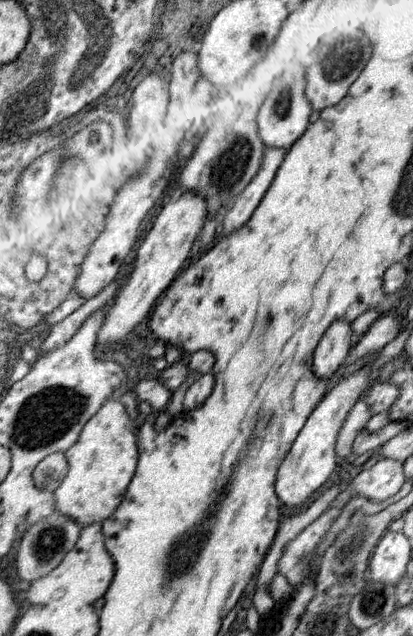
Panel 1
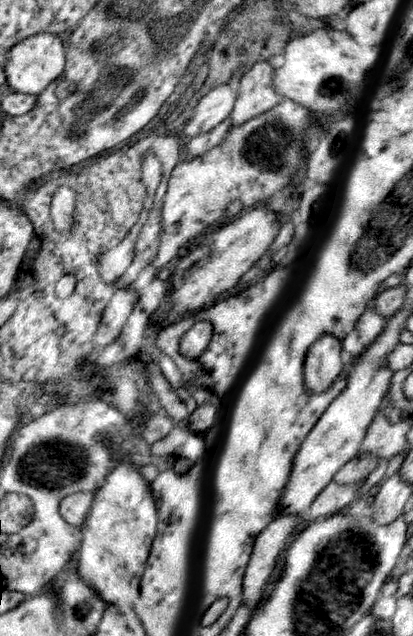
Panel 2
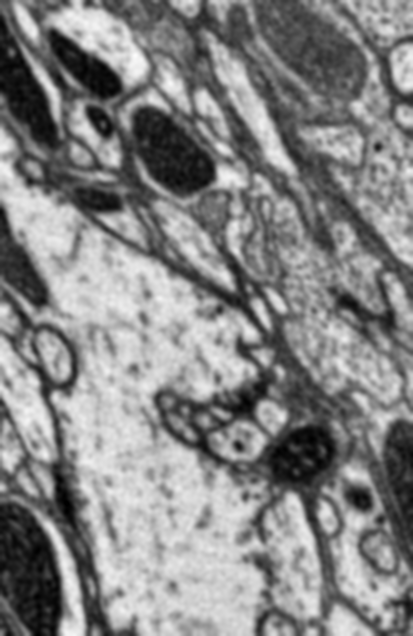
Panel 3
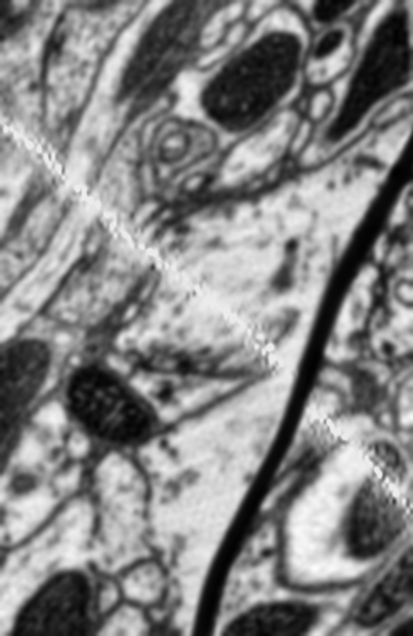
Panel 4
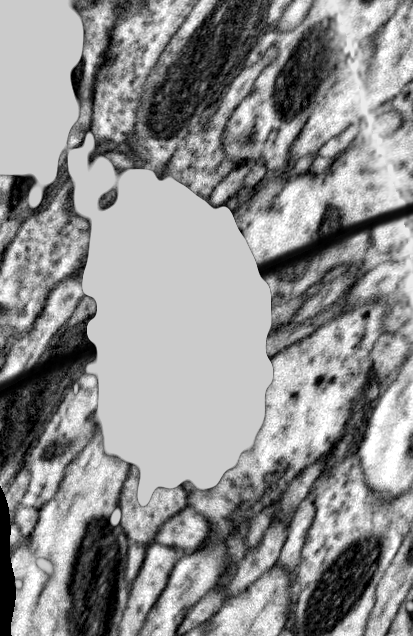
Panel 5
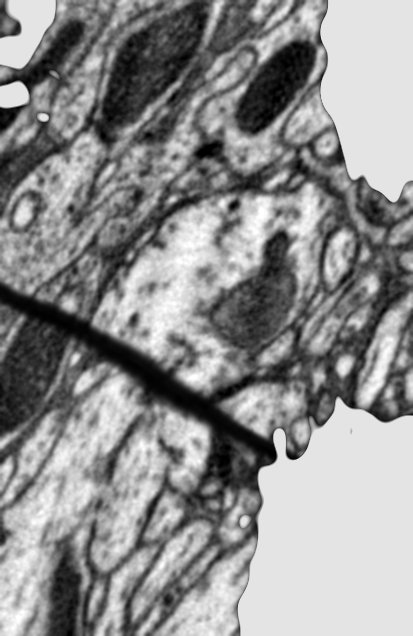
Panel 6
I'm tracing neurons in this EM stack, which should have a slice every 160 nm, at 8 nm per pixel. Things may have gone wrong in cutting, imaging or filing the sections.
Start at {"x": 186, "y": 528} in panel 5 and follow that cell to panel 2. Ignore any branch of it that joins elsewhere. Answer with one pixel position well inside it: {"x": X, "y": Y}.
{"x": 124, "y": 631}

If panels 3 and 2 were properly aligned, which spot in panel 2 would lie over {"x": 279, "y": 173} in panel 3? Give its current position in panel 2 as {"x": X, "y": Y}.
{"x": 154, "y": 146}

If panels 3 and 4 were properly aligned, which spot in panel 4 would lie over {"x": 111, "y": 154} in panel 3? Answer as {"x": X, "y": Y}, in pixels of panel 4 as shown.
{"x": 301, "y": 95}

